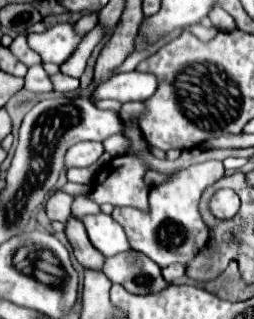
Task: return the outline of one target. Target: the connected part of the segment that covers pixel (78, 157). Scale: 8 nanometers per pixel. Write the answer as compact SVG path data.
M78 143L66 151L66 167L90 167L104 153L102 143Z

